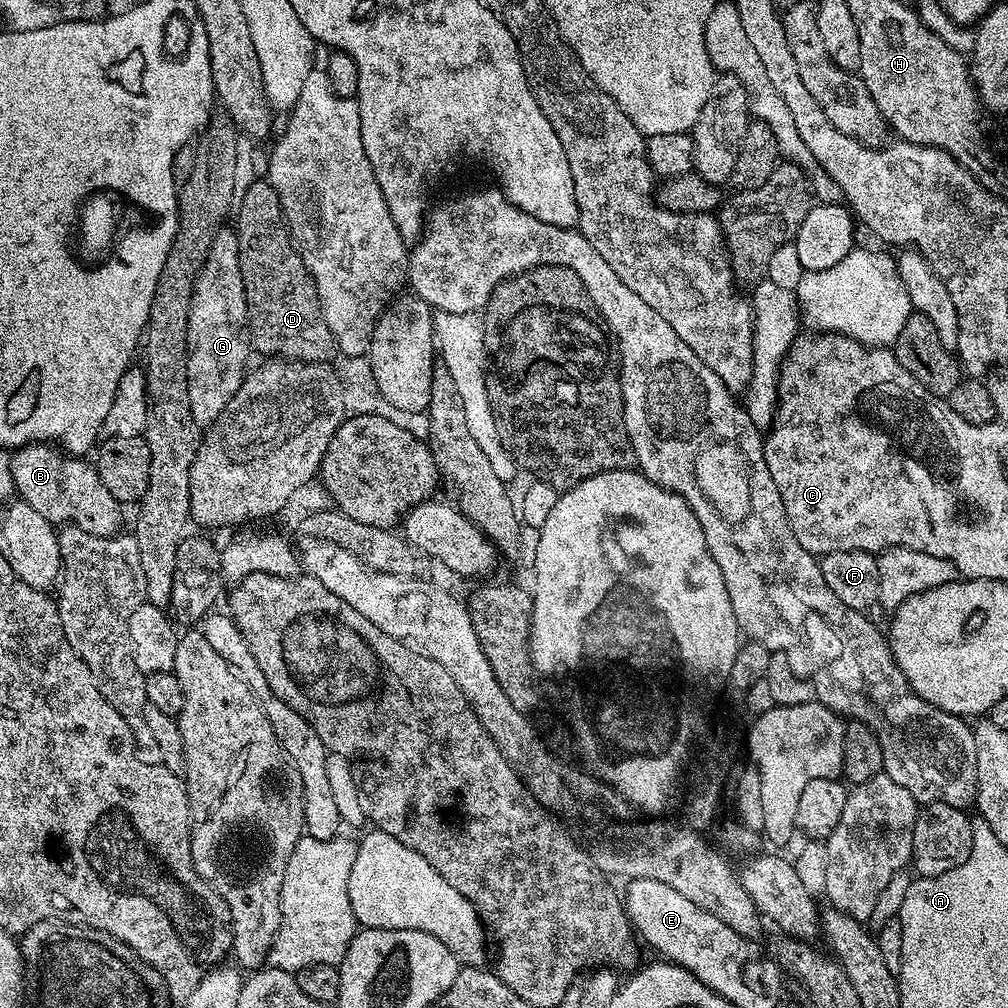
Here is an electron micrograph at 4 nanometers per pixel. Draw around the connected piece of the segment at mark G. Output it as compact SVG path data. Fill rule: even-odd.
M221 227L216 233L210 252L206 254L198 278L194 282L194 294L190 302L190 318L186 326L188 357L186 358L186 378L190 394L190 414L198 426L209 426L226 410L226 402L234 398L238 386L249 371L250 333L248 330L248 307L246 290L242 286L242 266L238 258L238 238L231 227Z

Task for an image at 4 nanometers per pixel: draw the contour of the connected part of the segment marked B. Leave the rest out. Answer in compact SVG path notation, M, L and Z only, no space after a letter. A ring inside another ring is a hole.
M48 442L25 444L23 448L15 449L10 459L16 496L38 510L38 514L53 526L72 525L98 536L114 536L121 531L122 506L114 494L102 486L95 463L88 461L87 464L87 459L65 454Z

